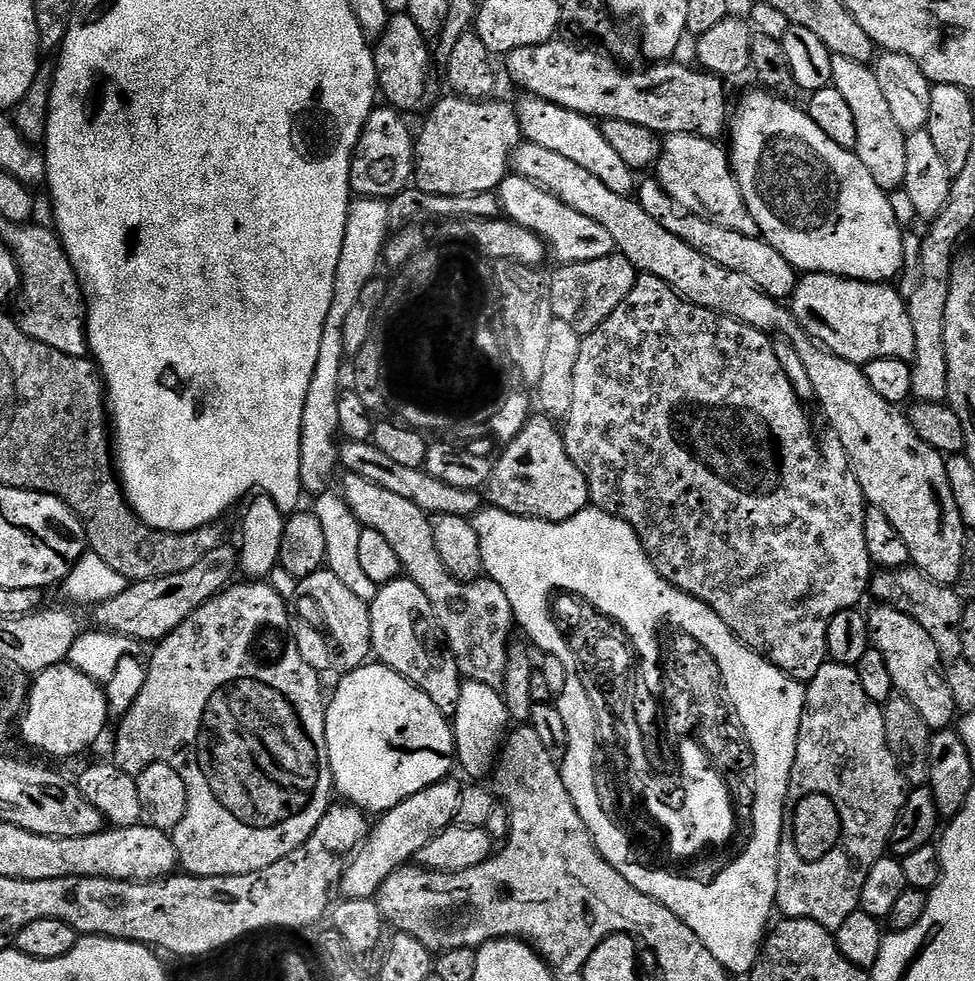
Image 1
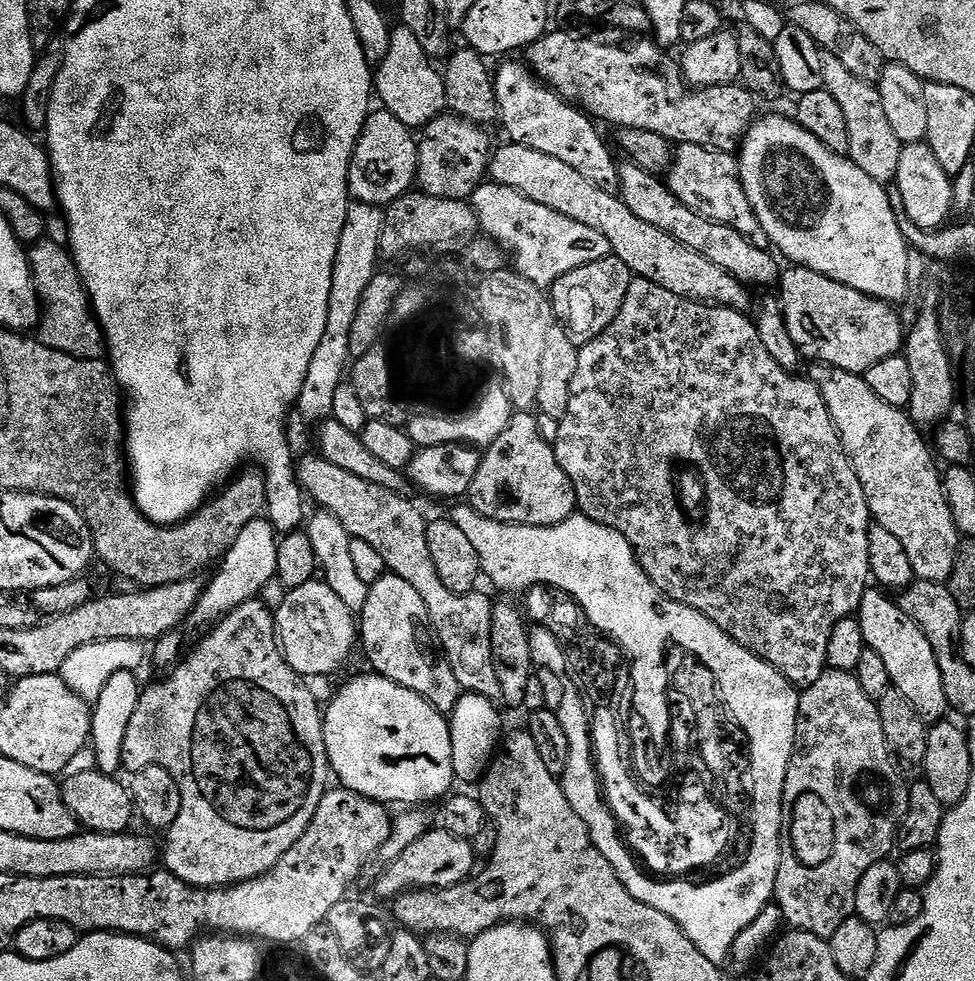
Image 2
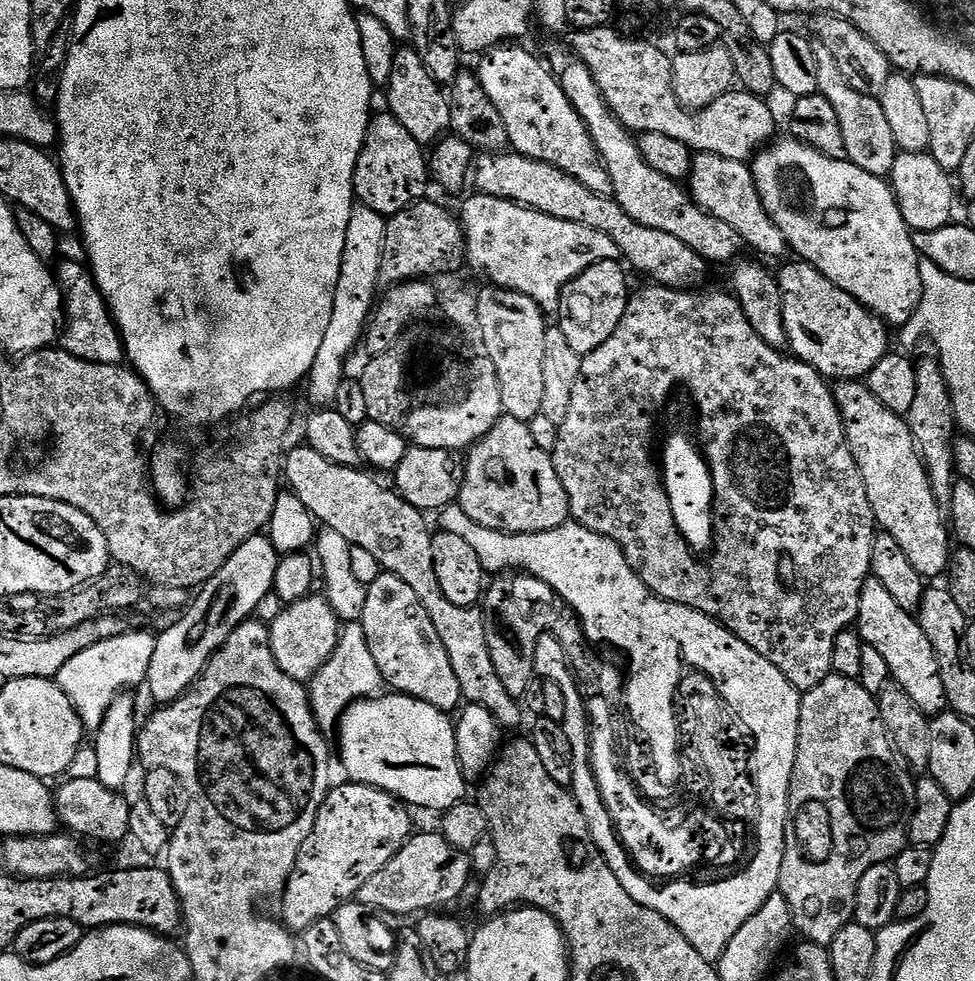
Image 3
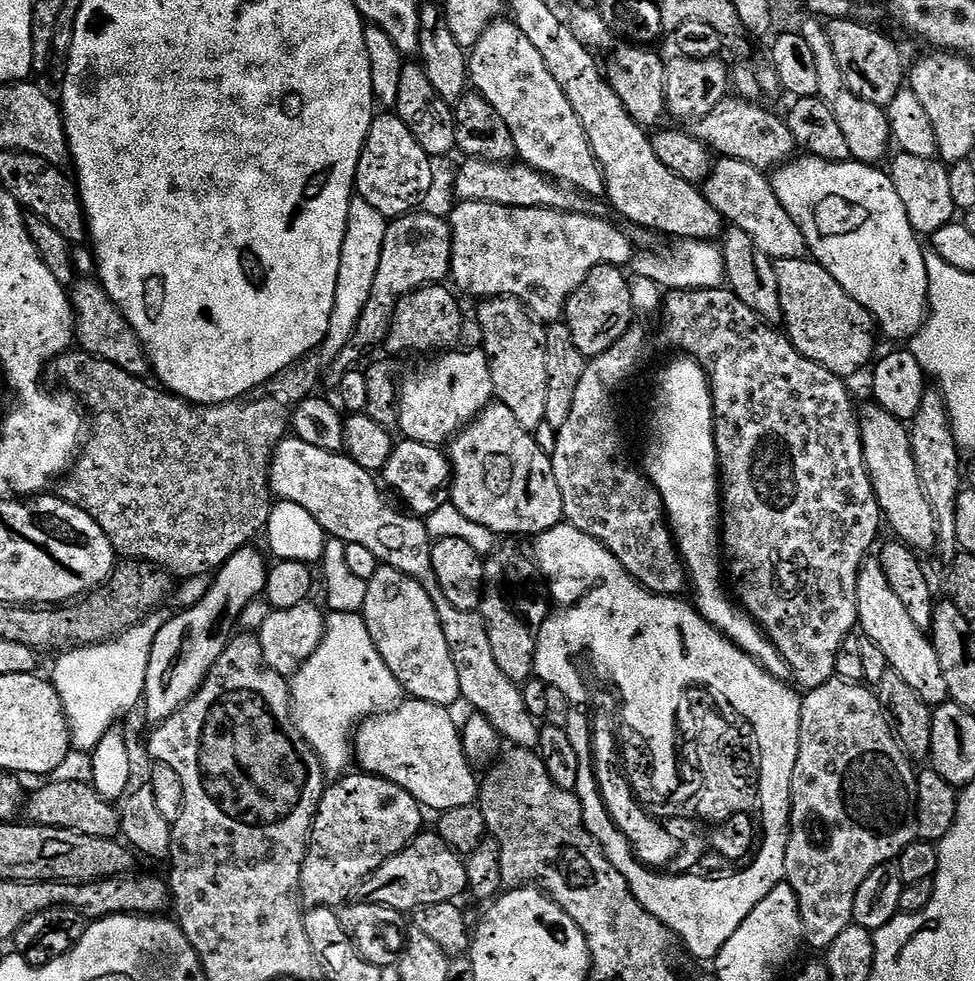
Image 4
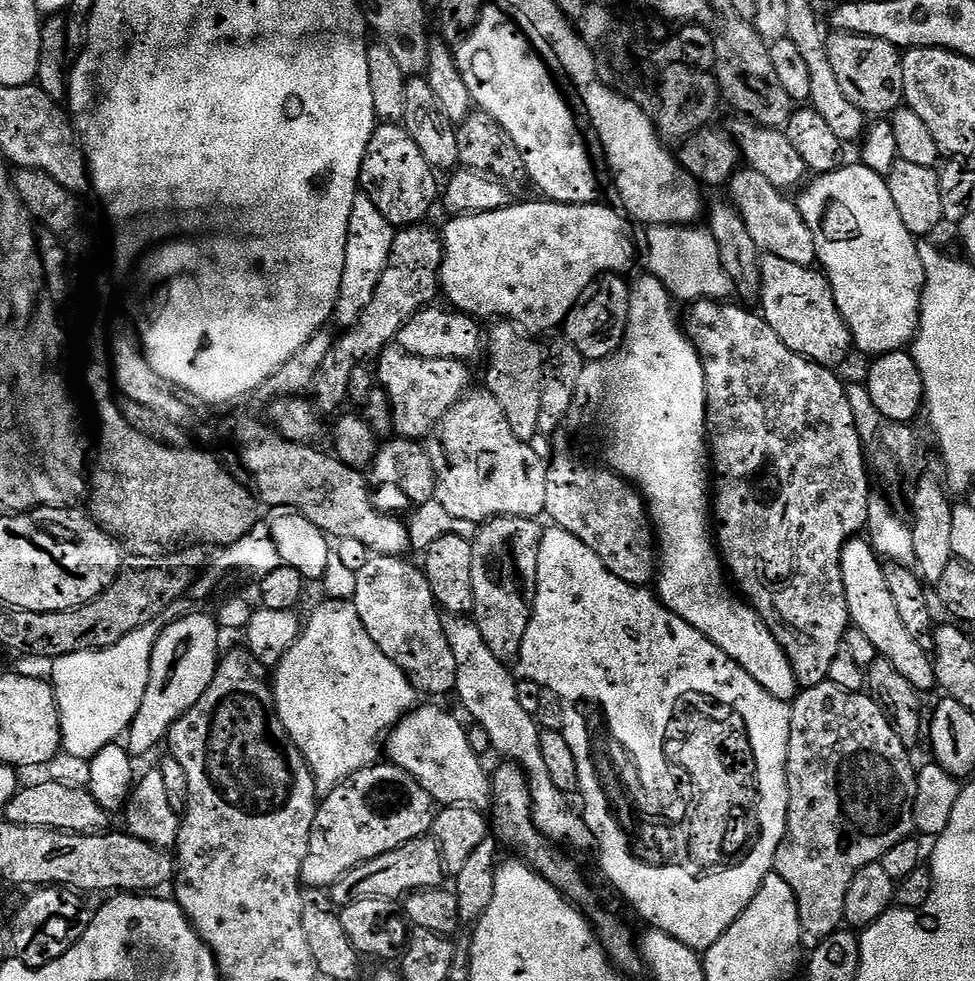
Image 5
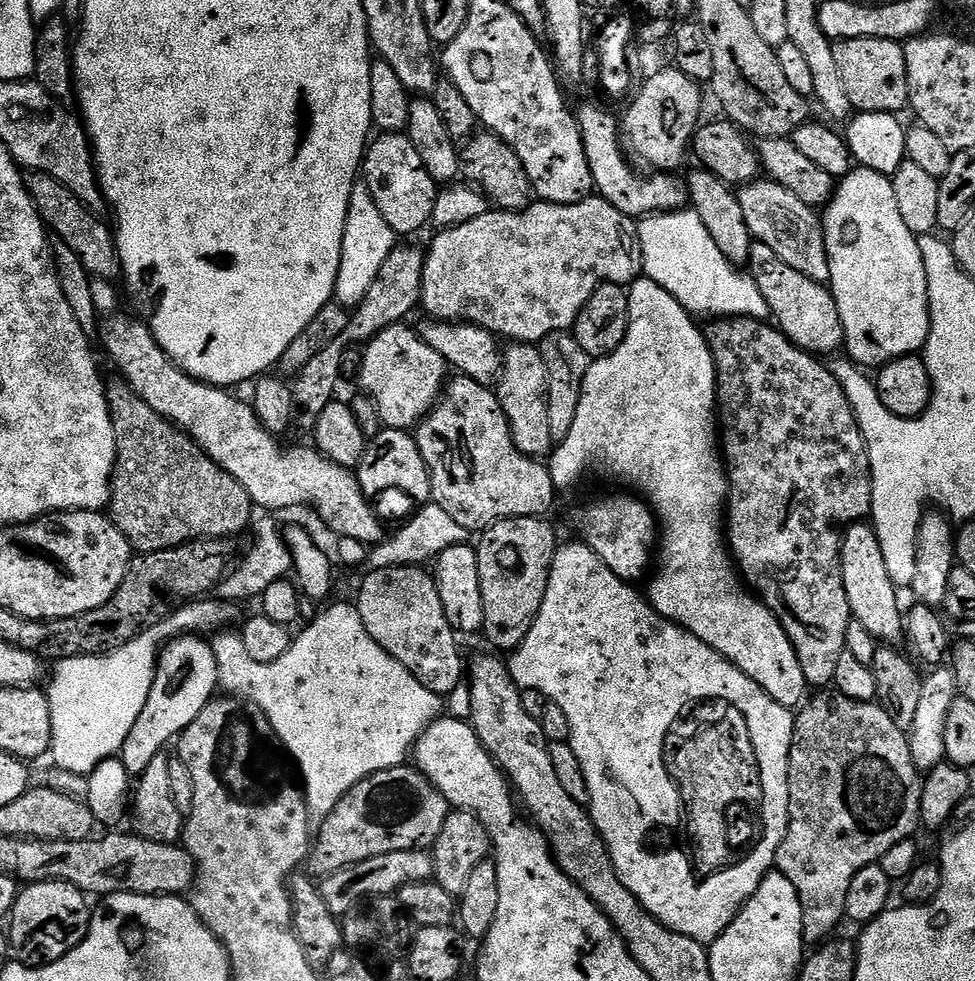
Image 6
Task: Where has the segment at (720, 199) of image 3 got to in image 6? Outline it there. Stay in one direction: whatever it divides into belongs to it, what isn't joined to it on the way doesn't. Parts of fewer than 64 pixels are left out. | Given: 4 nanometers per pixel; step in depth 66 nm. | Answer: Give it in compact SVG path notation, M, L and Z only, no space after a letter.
M757 178L751 184L743 185L738 195L745 214L746 226L749 227L749 234L753 241L770 246L770 250L774 250L774 254L778 254L778 258L782 258L786 266L798 270L798 274L806 274L806 278L811 280L821 282L828 280L830 262L824 245L824 225L821 217L813 209L808 208L806 202L802 202L797 196L790 194L790 190L778 186L773 180L767 178Z

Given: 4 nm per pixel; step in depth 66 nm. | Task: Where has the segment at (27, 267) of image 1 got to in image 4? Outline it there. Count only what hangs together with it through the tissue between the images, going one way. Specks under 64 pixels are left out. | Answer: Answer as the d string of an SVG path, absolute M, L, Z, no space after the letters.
M77 279L76 283L71 285L70 299L76 313L74 340L79 351L89 352L91 356L102 358L106 362L114 362L114 366L135 376L143 377L144 371L146 373L149 371L150 364L144 355L144 349L140 346L140 340L136 337L136 332L126 322L123 314L118 311L113 300L108 297L99 279Z

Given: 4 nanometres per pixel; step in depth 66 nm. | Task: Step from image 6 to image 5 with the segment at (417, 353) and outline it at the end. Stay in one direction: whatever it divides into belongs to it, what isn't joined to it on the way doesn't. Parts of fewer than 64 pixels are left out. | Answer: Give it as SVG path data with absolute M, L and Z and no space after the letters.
M388 346L374 364L374 376L388 396L392 426L397 437L423 441L440 427L440 421L473 387L472 372L462 360L418 358L399 346Z

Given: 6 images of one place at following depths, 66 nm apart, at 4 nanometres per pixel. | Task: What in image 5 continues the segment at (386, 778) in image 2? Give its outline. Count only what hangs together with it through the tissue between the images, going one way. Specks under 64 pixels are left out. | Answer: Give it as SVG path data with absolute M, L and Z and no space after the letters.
M422 706L405 716L387 737L386 756L392 764L418 781L432 795L437 805L481 810L491 805L492 781L489 773L487 771L484 773L484 768L480 765L481 757L470 746L468 728L460 725L450 713L443 712L440 708L423 708Z

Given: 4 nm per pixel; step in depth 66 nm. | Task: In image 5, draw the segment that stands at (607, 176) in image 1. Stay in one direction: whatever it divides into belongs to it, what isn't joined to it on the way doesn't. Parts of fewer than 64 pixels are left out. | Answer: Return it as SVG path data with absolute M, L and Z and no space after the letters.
M488 2L458 47L454 55L458 70L462 70L462 79L470 89L473 105L490 114L490 118L514 138L514 146L518 146L524 159L528 180L540 191L537 193L556 204L597 203L601 199L601 177L581 121L573 105L560 93L557 77L532 49L532 43L522 35L520 27L496 3Z

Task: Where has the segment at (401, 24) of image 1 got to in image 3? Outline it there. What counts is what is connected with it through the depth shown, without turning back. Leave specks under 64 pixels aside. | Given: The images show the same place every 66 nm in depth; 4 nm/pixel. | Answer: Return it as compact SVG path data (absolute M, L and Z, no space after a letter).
M397 47L394 58L394 71L390 74L390 82L386 89L388 95L387 111L392 113L402 126L406 126L421 146L432 146L451 129L450 102L445 89L426 70L426 62L416 53L415 47Z

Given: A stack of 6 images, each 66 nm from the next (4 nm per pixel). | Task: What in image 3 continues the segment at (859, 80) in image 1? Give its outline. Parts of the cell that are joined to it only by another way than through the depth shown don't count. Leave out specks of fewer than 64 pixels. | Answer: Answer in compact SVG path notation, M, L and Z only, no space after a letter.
M813 39L812 49L814 58L818 58L818 82L820 83L818 92L828 99L830 106L834 106L834 110L838 110L842 138L846 141L847 159L862 170L866 170L866 174L891 177L898 149L894 142L894 133L890 131L888 119L882 111L879 99L854 90L854 86L850 86L850 82L842 78L842 70L838 70L838 62L834 62L834 54L821 40Z

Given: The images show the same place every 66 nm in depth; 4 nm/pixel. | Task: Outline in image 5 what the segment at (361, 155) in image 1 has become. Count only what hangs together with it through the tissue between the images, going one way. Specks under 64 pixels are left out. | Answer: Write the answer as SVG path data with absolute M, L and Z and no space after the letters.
M377 123L362 158L360 188L392 225L419 225L428 220L426 218L432 208L432 199L438 196L436 176L437 173L428 165L426 158L422 158L422 150L418 150L414 138L410 138L403 126Z

